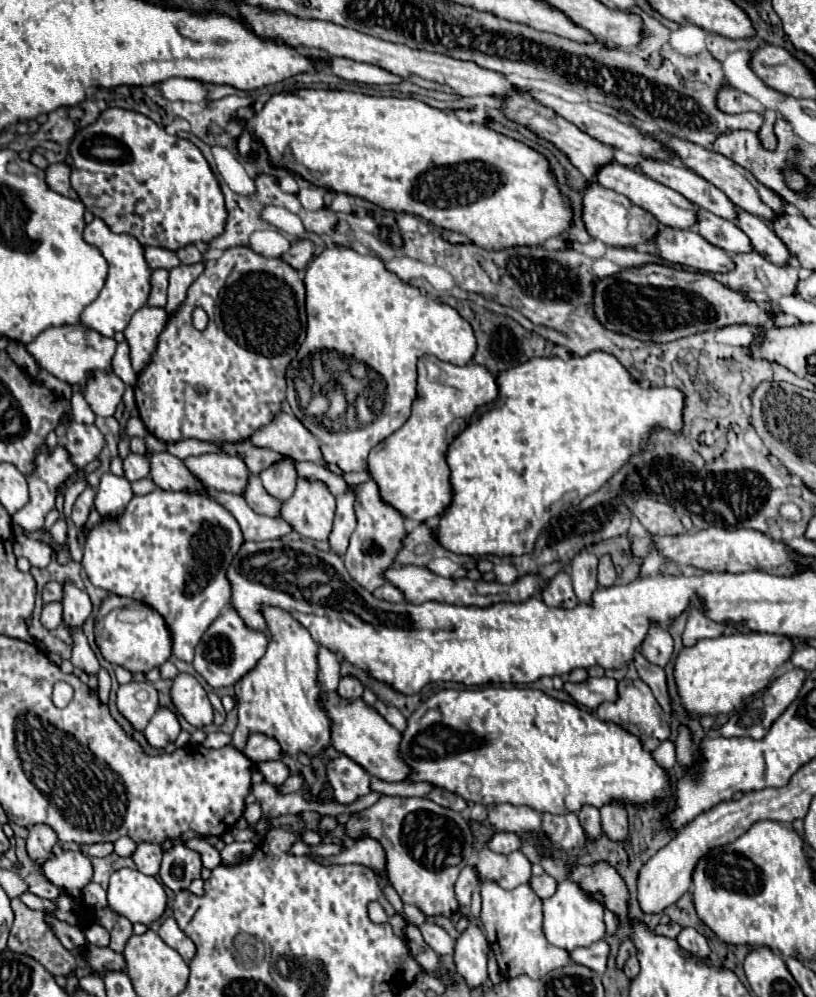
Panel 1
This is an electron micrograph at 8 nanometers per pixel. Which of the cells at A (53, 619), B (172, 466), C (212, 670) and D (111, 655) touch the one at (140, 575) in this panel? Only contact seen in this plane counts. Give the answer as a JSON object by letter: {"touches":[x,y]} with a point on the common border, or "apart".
{"A":"apart","B":{"touches":[178,490]},"C":{"touches":[206,630]},"D":{"touches":[153,609]}}

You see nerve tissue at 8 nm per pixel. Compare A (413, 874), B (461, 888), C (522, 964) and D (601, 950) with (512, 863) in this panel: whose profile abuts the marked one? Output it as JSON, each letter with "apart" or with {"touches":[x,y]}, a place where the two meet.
{"A":{"touches":[474,857]},"B":{"touches":[475,873]},"C":{"touches":[501,886]},"D":"apart"}

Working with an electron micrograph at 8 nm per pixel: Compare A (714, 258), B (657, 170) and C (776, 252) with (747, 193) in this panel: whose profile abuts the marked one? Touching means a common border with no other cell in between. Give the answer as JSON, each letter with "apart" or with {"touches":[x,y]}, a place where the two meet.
{"A":"apart","B":{"touches":[709,182]},"C":{"touches":[754,214]}}

